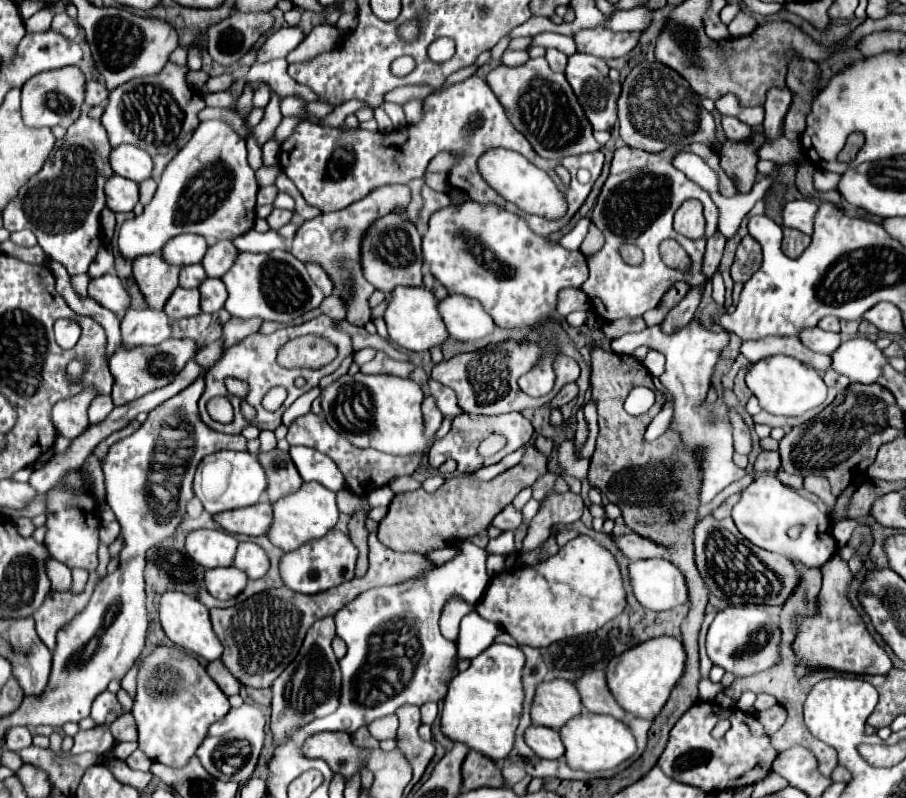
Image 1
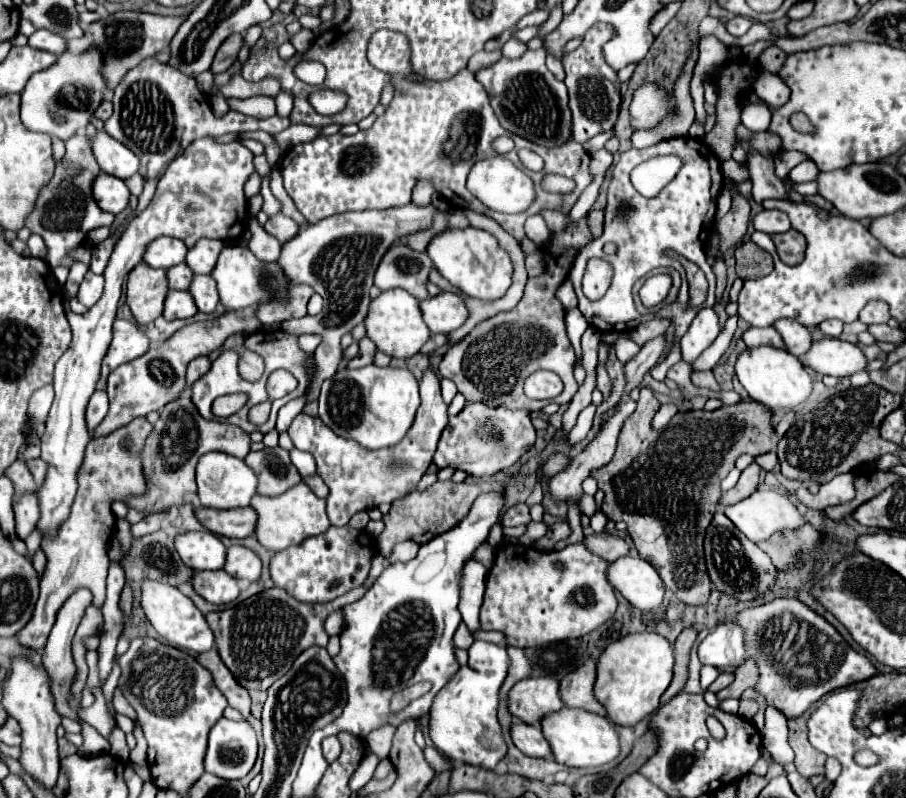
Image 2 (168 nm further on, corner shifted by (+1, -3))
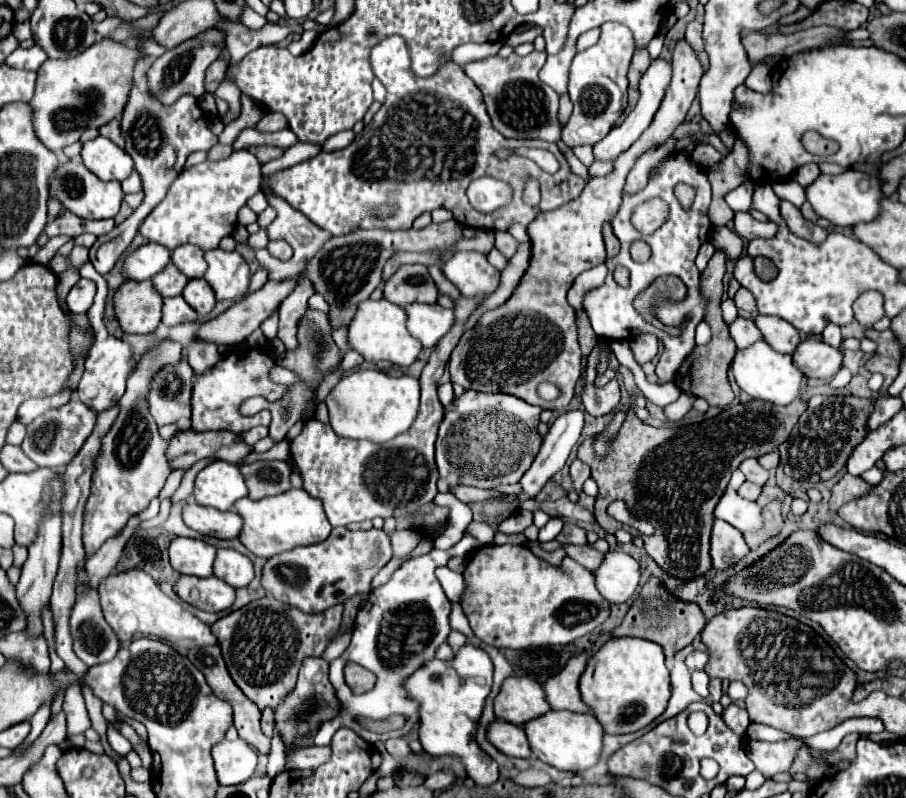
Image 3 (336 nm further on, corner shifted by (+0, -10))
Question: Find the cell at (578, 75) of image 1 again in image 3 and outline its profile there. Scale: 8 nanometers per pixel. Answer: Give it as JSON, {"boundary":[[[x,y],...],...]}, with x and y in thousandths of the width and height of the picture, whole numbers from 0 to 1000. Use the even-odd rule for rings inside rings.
{"boundary":[[[667,29],[664,44],[658,56],[647,64],[636,66],[629,84],[629,124],[634,129],[634,142],[625,159],[620,162],[620,177],[627,184],[660,179],[671,169],[678,154],[684,148],[692,127],[693,81],[700,66],[700,46],[695,36],[687,29]]]}

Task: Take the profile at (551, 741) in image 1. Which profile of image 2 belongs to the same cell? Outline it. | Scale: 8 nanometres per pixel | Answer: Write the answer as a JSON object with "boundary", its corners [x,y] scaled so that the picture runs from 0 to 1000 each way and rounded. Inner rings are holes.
{"boundary":[[[568,902],[564,910],[564,927],[582,947],[610,950],[610,940],[597,917],[597,910],[584,910],[575,902]]]}

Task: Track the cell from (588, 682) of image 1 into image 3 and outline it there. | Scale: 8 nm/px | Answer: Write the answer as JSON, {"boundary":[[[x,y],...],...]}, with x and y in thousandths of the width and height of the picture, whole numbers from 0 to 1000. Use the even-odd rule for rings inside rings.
{"boundary":[[[645,818],[629,823],[625,836],[598,858],[603,866],[603,878],[607,881],[609,888],[627,888],[636,893],[651,891],[649,883],[645,883],[645,878],[640,876],[640,866],[638,866],[638,851],[647,838],[647,828],[649,823]]]}

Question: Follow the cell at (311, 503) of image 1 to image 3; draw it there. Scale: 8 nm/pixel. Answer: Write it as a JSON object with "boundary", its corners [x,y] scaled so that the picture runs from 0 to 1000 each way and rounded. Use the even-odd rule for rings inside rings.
{"boundary":[[[320,613],[309,620],[289,623],[285,628],[267,623],[263,625],[263,630],[258,630],[258,640],[269,650],[263,675],[269,680],[272,688],[291,701],[298,701],[329,683],[353,680],[366,665],[360,643],[355,638],[355,628],[342,623],[336,613]]]}

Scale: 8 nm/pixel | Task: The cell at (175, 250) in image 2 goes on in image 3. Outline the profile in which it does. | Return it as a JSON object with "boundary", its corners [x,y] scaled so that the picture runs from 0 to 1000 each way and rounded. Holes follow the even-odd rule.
{"boundary":[[[161,305],[137,322],[135,347],[141,352],[161,352],[177,342],[188,330],[188,312],[172,305]]]}

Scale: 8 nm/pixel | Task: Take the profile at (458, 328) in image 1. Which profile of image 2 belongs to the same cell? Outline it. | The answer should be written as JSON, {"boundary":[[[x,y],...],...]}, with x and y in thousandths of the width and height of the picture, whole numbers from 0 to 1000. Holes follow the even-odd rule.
{"boundary":[[[487,366],[480,373],[467,376],[465,391],[467,391],[467,401],[471,404],[478,419],[500,416],[509,411],[518,398],[513,376],[502,366]]]}

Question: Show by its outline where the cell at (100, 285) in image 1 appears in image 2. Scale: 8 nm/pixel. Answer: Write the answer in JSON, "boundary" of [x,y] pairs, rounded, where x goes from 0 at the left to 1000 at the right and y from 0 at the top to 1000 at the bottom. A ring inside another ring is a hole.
{"boundary":[[[96,341],[96,343],[94,343],[94,351],[92,351],[89,358],[87,358],[85,376],[87,376],[89,381],[94,381],[96,386],[100,386],[103,381],[107,381],[109,371],[111,371],[111,366],[114,366],[114,356],[116,356],[114,346],[107,346],[107,343],[103,343],[103,341]]]}

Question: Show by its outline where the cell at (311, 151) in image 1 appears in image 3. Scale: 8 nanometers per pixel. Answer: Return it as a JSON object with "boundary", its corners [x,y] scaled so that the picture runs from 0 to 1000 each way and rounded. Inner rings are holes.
{"boundary":[[[434,44],[411,61],[411,84],[413,84],[415,96],[426,109],[426,127],[422,129],[422,134],[413,144],[413,154],[408,154],[408,159],[402,159],[402,164],[395,169],[395,174],[391,174],[391,178],[382,187],[366,189],[366,192],[353,189],[349,197],[344,197],[336,204],[329,204],[320,212],[305,214],[302,219],[291,222],[289,232],[287,232],[289,242],[300,242],[305,247],[316,249],[327,264],[336,267],[344,279],[364,289],[366,294],[384,294],[393,287],[430,287],[430,289],[453,287],[459,272],[464,272],[470,264],[479,264],[483,259],[499,264],[501,274],[514,284],[561,289],[561,284],[565,279],[583,282],[585,277],[592,274],[594,267],[614,262],[614,259],[636,249],[642,242],[647,227],[629,214],[629,209],[627,209],[623,194],[618,192],[618,187],[614,184],[614,179],[603,179],[596,174],[587,174],[587,177],[585,174],[583,177],[581,174],[558,174],[558,172],[554,172],[554,167],[550,167],[543,159],[528,109],[512,91],[512,86],[508,81],[492,79],[492,84],[486,84],[483,94],[466,99],[466,96],[455,91],[453,68],[446,49]],[[572,184],[596,184],[596,187],[611,192],[616,204],[618,204],[618,212],[611,219],[603,217],[589,202],[572,194],[567,189]],[[552,187],[563,187],[565,194],[558,202],[550,202],[547,189],[552,189]],[[583,219],[592,222],[596,227],[596,234],[598,234],[596,259],[583,259],[581,254],[576,254],[576,234],[578,234],[578,224]],[[528,222],[547,222],[547,224],[554,224],[558,229],[565,229],[565,252],[554,264],[528,267],[517,254],[517,247],[514,247],[514,234]],[[422,254],[437,254],[439,264],[430,274],[413,272],[408,267],[408,262],[413,262]]]}

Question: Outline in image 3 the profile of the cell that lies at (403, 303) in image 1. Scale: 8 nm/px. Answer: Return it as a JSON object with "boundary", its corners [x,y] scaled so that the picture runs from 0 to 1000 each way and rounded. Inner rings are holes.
{"boundary":[[[404,375],[395,382],[395,390],[384,410],[384,432],[386,432],[386,437],[397,442],[408,455],[417,455],[419,450],[426,450],[439,460],[455,457],[459,452],[461,442],[466,440],[464,427],[457,425],[448,412],[446,387],[426,375],[419,375],[419,377]]]}

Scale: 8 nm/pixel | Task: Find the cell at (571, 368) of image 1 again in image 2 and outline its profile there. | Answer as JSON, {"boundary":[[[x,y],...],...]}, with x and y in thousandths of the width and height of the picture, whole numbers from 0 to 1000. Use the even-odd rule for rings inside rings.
{"boundary":[[[608,263],[597,266],[597,271],[610,291],[608,303],[602,308],[604,341],[584,348],[579,368],[566,388],[531,404],[518,416],[518,421],[500,431],[485,456],[485,469],[504,481],[504,489],[513,496],[515,506],[533,504],[540,506],[540,511],[584,511],[584,516],[593,516],[604,509],[604,504],[584,501],[577,494],[579,474],[593,464],[608,464],[621,476],[621,491],[615,496],[615,506],[628,506],[637,491],[630,466],[630,429],[621,401],[624,388],[613,373],[613,363],[626,348],[639,311],[652,301],[652,291],[648,286],[648,273],[630,278],[626,268]]]}

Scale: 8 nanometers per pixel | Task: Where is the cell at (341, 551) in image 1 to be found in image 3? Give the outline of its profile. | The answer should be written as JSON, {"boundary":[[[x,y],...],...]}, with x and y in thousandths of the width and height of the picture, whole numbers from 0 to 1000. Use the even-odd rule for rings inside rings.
{"boundary":[[[382,660],[366,663],[364,673],[349,683],[325,685],[294,703],[287,733],[302,751],[329,761],[336,768],[353,768],[366,758],[380,756],[389,746],[408,741],[411,723],[433,701],[430,673],[419,663],[384,665]]]}

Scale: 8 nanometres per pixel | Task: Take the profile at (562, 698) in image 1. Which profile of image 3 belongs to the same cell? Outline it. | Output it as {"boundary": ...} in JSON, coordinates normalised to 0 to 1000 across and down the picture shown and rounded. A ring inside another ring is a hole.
{"boundary":[[[585,848],[556,851],[545,876],[545,896],[554,904],[578,909],[581,904],[607,891],[598,858]]]}

